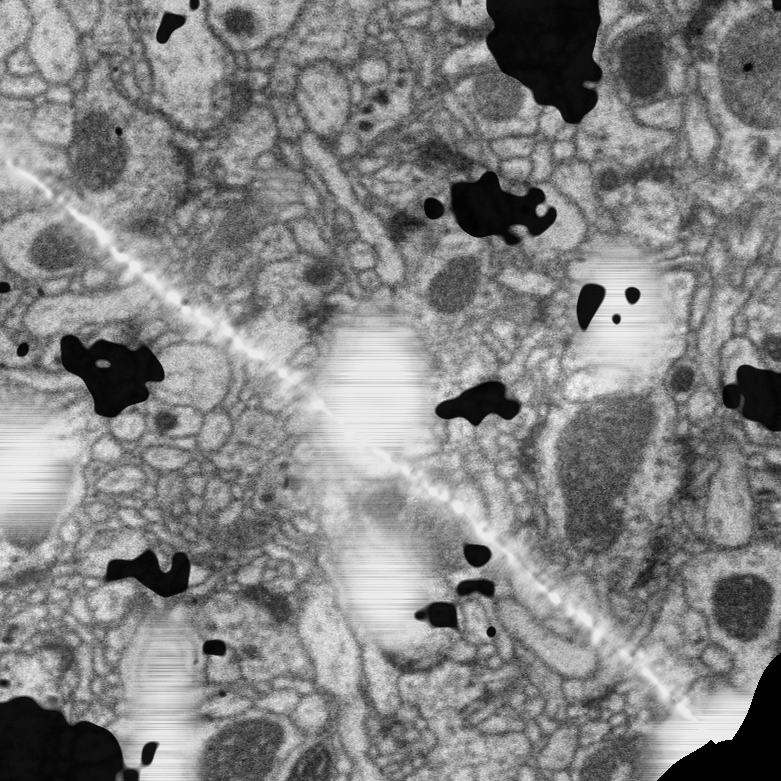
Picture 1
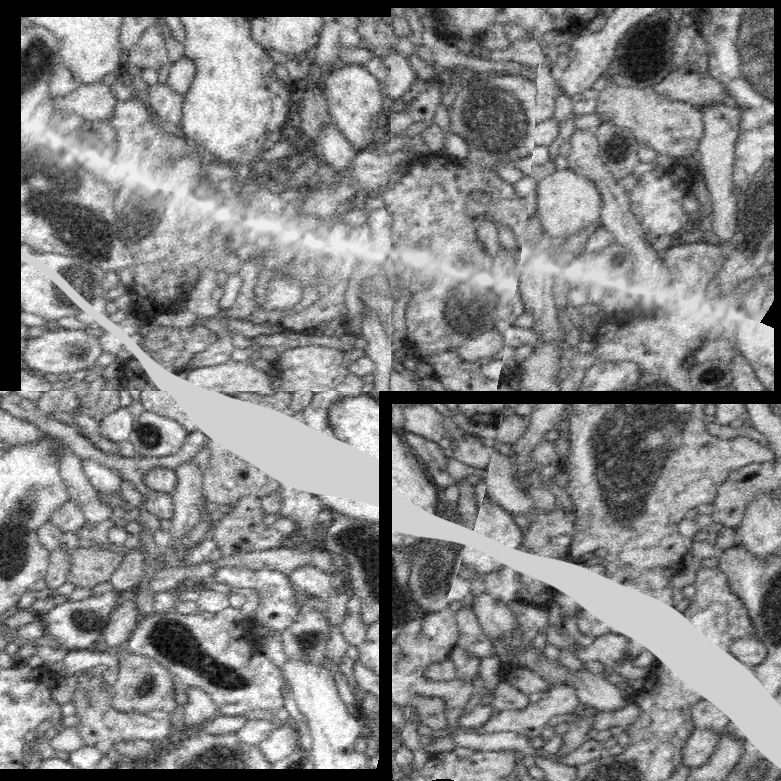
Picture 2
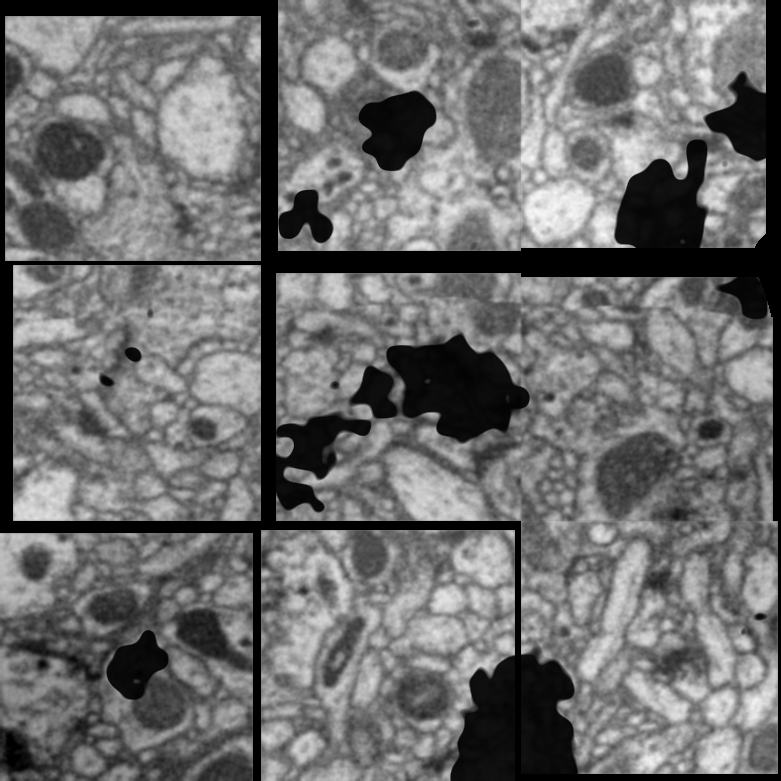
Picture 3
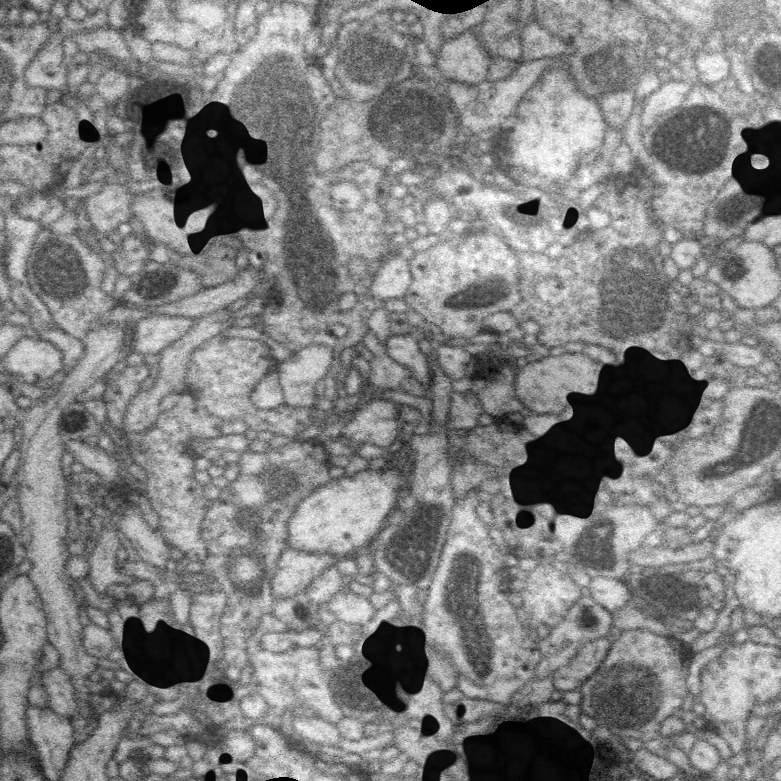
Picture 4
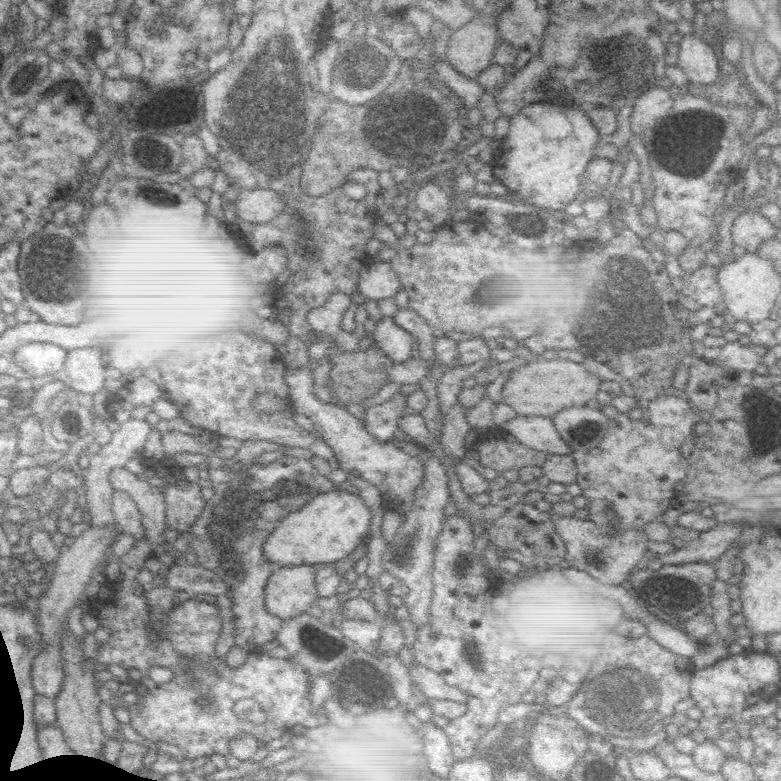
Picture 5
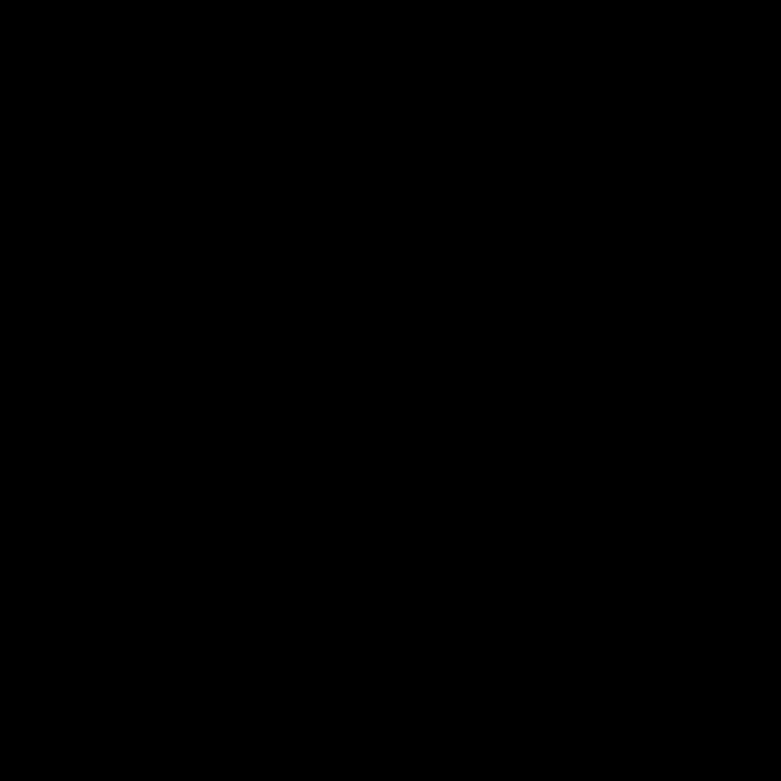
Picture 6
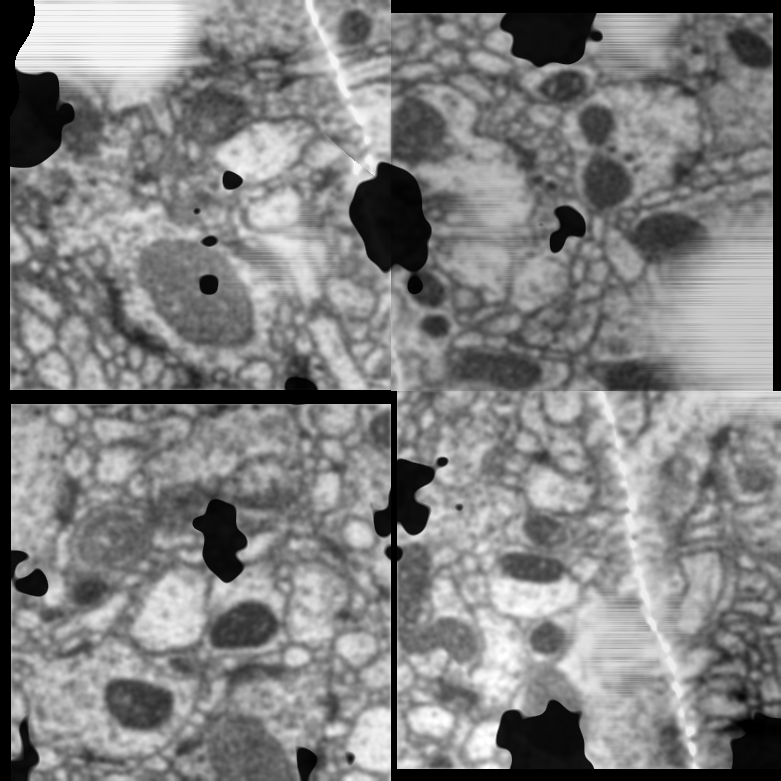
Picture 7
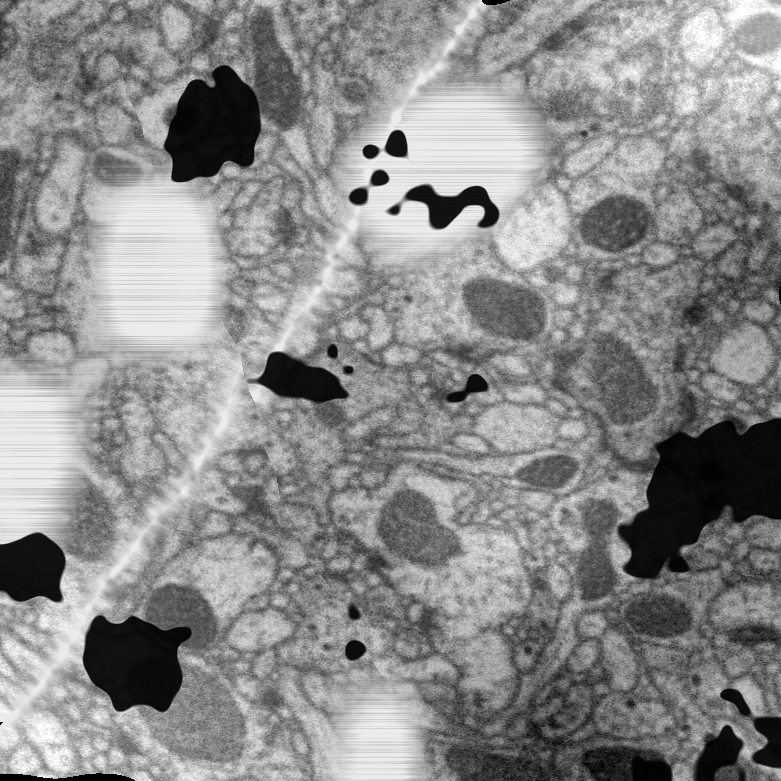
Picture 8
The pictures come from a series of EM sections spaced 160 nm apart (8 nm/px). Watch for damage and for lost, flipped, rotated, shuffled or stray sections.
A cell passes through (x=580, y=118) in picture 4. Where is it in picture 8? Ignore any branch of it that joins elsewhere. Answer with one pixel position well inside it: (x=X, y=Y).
(x=534, y=232)

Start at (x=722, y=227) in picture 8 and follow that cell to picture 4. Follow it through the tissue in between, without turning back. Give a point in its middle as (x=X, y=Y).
(x=770, y=231)

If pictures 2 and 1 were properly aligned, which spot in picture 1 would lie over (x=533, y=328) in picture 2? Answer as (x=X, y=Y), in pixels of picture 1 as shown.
(x=514, y=341)

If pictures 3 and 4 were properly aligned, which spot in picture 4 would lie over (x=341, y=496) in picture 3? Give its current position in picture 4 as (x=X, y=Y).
(x=471, y=484)

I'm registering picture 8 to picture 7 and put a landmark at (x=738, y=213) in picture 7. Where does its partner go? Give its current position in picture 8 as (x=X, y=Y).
(x=734, y=594)

